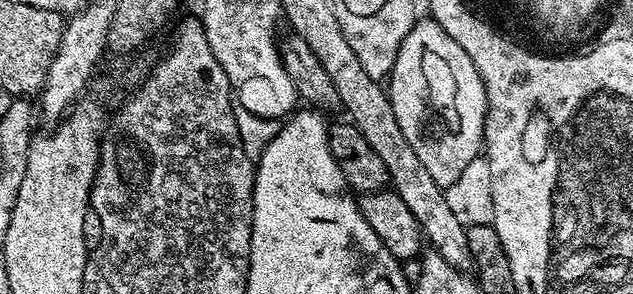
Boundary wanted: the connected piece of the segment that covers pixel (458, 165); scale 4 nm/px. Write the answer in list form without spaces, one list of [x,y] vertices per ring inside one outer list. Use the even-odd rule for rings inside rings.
[[[417,20],[406,39],[402,39],[392,76],[386,81],[386,92],[406,143],[414,147],[414,155],[418,155],[434,183],[441,187],[454,183],[470,159],[481,156],[488,96],[470,55],[436,21]]]

